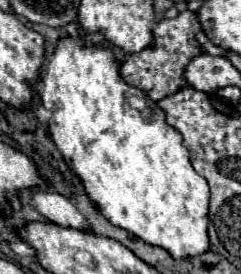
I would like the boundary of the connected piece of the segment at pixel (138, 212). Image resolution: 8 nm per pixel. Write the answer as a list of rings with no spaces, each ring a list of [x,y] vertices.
[[[71,37],[59,39],[45,67],[41,101],[45,109],[53,111],[49,121],[51,139],[65,163],[81,179],[91,203],[109,223],[133,233],[147,245],[163,247],[171,257],[195,257],[209,251],[209,185],[193,169],[179,131],[165,123],[165,115],[157,103],[121,79],[115,55],[109,49],[79,47]]]

